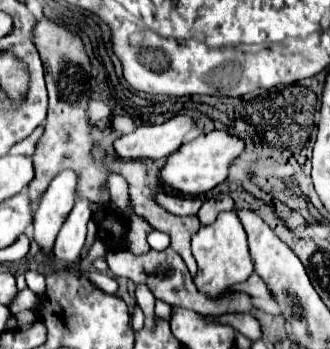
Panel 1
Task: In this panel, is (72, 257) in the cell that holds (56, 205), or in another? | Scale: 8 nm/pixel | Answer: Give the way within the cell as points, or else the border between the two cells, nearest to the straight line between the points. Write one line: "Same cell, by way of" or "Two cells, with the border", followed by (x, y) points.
Two cells, with the border (54, 257), (53, 246), (55, 245), (56, 237), (62, 225), (66, 222), (70, 211), (74, 208), (76, 197)

